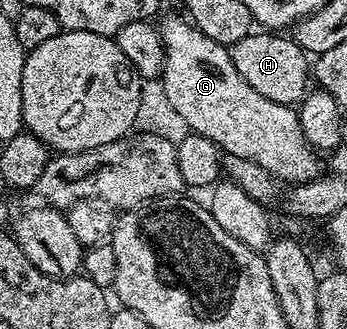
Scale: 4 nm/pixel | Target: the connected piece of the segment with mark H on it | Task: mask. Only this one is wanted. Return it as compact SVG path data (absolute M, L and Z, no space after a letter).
M253 32L242 36L242 40L230 47L234 68L238 68L238 76L242 76L242 80L246 80L254 92L262 92L266 100L295 107L310 89L309 55L290 36L280 32L260 33L264 34Z

